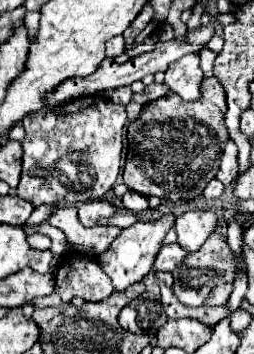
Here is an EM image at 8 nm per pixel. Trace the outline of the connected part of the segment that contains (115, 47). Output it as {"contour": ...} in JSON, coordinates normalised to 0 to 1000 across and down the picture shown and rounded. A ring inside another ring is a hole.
{"contour":[[[469,99],[469,105],[445,105],[437,116],[421,116],[421,161],[461,161],[461,155],[476,155],[492,144],[492,133],[484,133],[484,105]]]}

